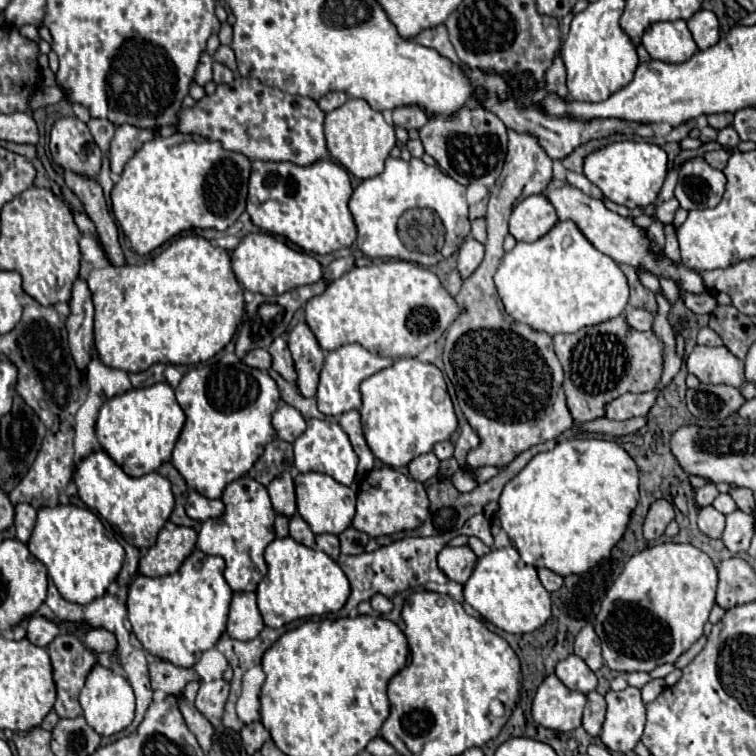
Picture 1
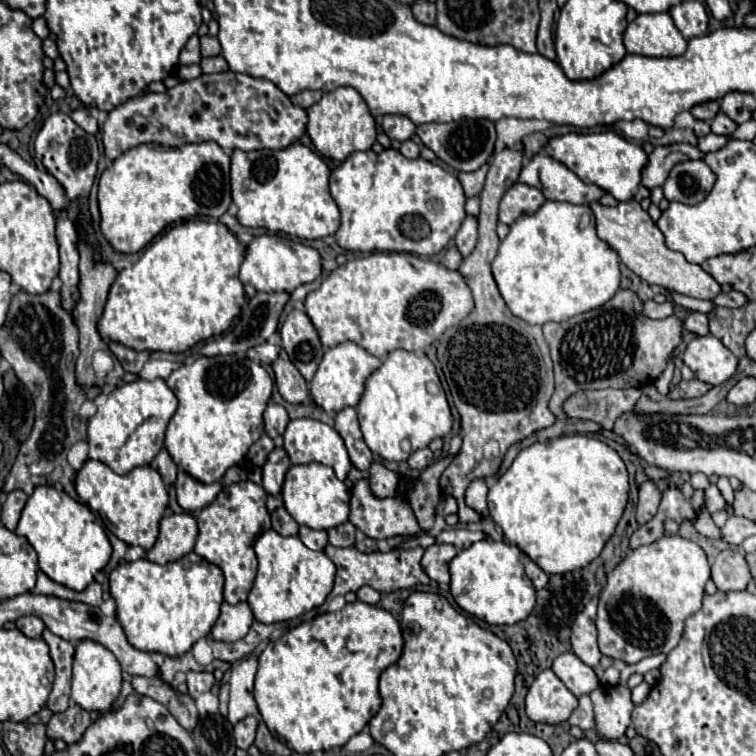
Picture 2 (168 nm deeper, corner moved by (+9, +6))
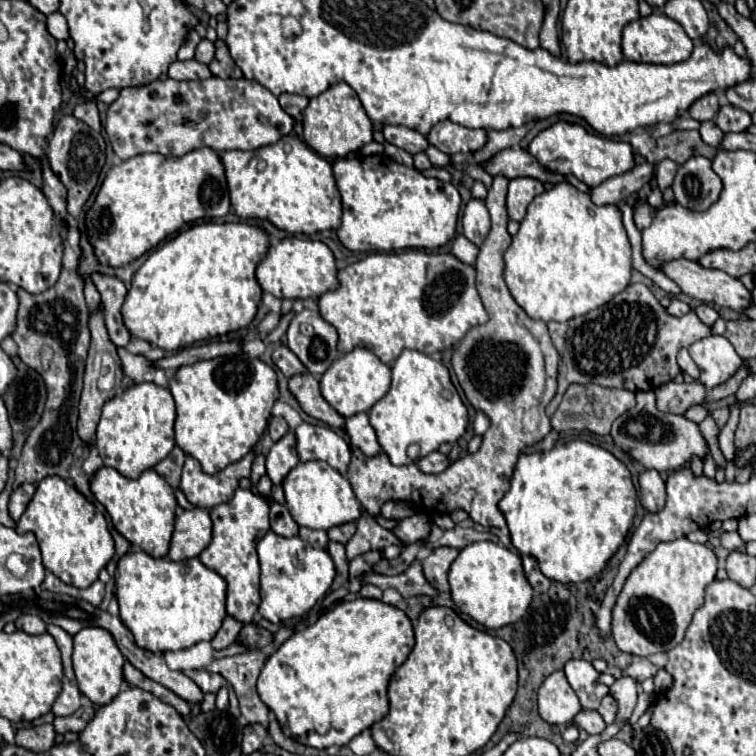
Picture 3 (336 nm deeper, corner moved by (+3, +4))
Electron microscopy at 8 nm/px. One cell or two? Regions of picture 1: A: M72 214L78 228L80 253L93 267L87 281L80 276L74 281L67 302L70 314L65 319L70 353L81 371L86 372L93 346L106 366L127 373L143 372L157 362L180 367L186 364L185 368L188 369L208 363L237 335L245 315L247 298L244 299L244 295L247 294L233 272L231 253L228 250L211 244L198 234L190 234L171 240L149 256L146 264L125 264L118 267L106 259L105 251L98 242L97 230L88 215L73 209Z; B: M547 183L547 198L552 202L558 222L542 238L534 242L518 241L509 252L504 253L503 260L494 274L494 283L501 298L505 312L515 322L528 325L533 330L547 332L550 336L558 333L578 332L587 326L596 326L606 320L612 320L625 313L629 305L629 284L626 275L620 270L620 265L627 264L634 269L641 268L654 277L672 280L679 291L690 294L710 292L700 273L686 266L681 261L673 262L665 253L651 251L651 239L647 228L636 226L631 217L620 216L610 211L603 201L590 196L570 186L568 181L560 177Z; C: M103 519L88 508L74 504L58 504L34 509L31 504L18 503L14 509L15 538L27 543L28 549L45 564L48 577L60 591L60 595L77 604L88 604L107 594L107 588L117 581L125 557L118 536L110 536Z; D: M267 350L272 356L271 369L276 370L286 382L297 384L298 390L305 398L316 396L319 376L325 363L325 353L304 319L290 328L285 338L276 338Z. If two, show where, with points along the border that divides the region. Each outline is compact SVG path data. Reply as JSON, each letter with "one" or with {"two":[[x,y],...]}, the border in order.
{"A":{"two":[[87,281],[94,309],[92,322],[94,345]]},"B":{"two":[[559,220],[571,220],[593,245],[604,254],[609,255],[619,265]]},"C":{"two":[[37,510],[33,527],[27,543]]},"D":{"two":[[285,337],[287,348],[293,360],[297,383]]}}

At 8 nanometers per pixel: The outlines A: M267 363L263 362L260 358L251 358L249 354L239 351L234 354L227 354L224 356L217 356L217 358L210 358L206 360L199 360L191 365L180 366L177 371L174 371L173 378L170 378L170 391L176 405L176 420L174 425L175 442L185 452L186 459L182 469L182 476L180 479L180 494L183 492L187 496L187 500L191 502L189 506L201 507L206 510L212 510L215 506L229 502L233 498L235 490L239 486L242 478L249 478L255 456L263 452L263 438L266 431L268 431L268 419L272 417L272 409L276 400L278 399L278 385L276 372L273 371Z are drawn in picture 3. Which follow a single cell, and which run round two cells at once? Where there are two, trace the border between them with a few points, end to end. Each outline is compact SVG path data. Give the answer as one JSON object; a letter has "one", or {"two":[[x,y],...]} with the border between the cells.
{"A":{"two":[[266,427],[244,455],[214,473],[206,473],[191,455],[186,456]]}}

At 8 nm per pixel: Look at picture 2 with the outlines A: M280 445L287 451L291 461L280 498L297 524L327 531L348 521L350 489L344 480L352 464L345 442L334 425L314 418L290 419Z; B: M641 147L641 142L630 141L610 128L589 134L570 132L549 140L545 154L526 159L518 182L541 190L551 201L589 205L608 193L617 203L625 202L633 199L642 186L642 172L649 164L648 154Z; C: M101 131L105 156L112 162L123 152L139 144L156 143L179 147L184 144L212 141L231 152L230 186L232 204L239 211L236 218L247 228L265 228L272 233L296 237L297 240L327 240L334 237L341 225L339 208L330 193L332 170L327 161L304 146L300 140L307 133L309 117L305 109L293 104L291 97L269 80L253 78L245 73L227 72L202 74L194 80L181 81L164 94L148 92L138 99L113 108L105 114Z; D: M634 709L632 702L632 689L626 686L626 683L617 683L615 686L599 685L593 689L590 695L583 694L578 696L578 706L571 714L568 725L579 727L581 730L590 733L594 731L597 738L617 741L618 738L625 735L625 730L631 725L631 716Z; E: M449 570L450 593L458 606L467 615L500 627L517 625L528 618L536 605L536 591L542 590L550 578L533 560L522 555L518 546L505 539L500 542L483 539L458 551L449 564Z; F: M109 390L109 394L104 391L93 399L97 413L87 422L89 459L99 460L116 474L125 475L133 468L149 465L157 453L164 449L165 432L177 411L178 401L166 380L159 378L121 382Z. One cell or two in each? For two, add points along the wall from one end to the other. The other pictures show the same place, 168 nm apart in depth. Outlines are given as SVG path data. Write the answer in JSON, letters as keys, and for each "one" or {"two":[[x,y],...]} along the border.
{"A":{"two":[[291,465],[318,461],[328,465],[334,471],[334,474],[343,481]]},"B":{"two":[[545,154],[566,165],[586,183],[597,185],[606,192]]},"C":{"two":[[297,141],[282,149],[244,151],[235,148],[231,152]]},"D":{"two":[[590,695],[590,700],[593,704],[594,731]]},"E":{"two":[[522,555],[520,558],[524,573],[536,590]]},"F":"one"}

